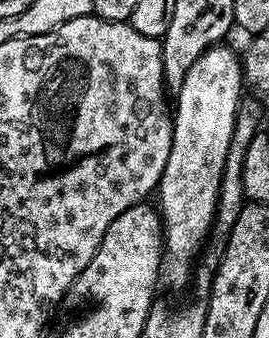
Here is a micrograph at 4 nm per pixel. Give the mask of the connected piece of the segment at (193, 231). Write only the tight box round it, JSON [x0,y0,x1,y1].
[155,44,243,287]

